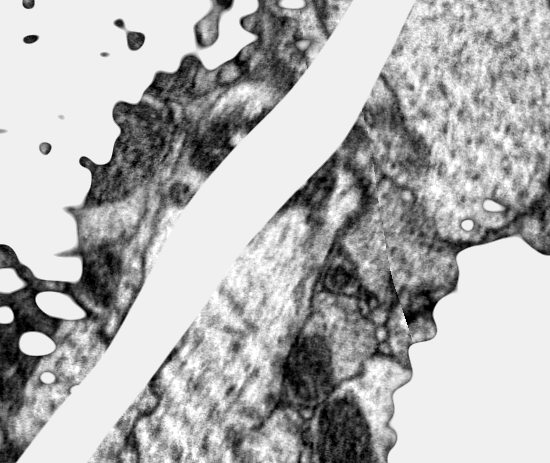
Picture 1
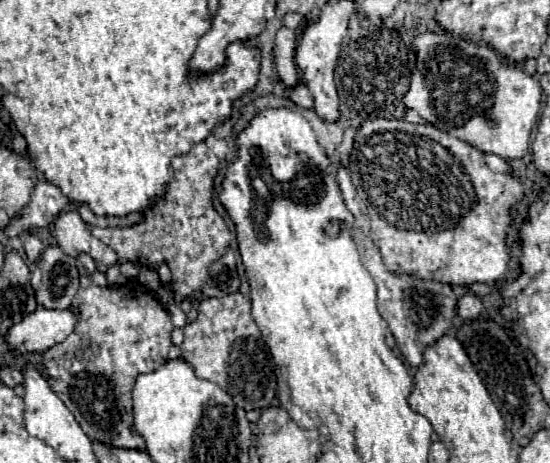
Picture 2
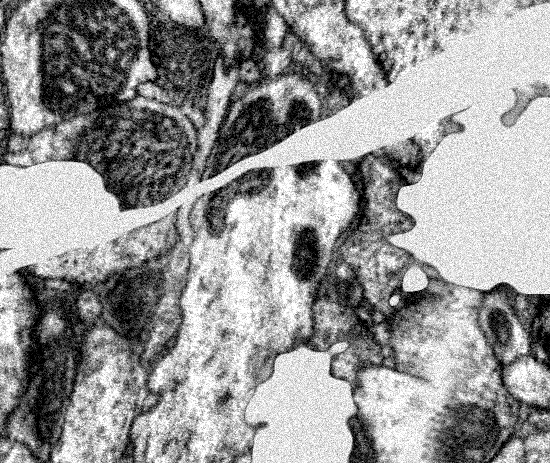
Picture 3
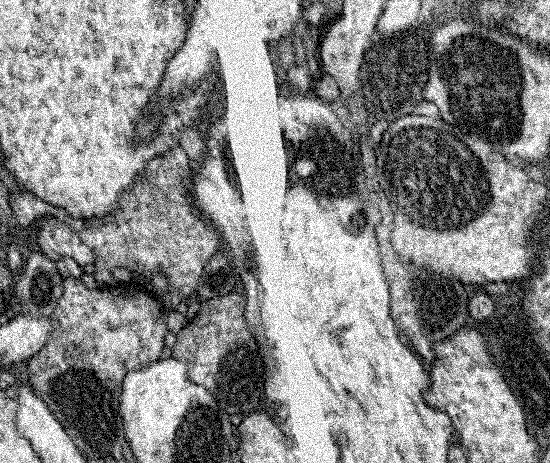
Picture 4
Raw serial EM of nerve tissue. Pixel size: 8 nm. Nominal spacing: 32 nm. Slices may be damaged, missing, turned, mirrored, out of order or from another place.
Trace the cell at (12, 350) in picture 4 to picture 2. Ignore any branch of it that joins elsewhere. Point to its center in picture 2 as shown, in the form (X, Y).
(44, 328)

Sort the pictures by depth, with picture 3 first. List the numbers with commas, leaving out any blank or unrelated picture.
3, 4, 1, 2

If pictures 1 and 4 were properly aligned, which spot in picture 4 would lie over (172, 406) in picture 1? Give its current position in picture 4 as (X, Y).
(409, 404)

